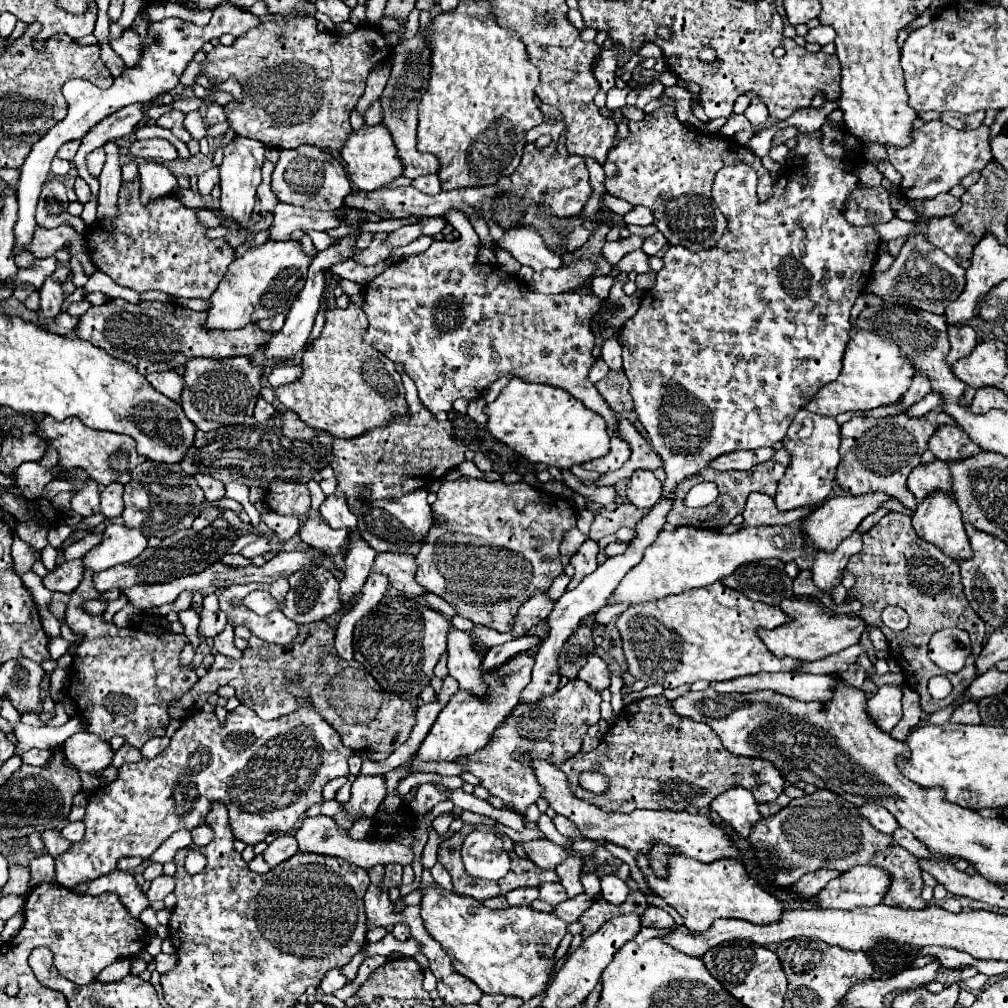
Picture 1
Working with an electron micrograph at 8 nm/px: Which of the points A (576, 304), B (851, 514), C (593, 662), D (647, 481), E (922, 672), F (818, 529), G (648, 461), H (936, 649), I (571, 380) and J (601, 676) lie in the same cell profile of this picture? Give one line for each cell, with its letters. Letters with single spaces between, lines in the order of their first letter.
A I
B F
C J
D
E
G
H

